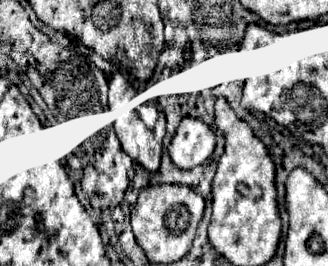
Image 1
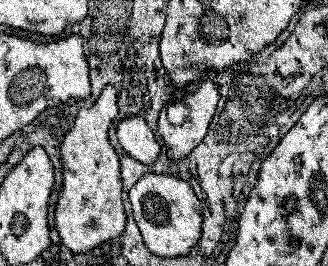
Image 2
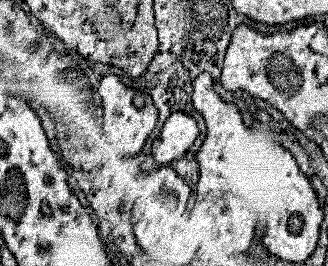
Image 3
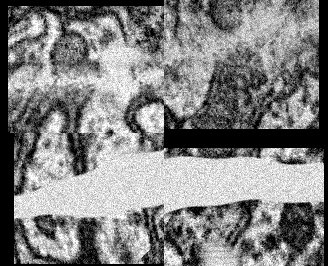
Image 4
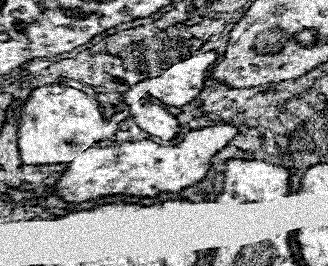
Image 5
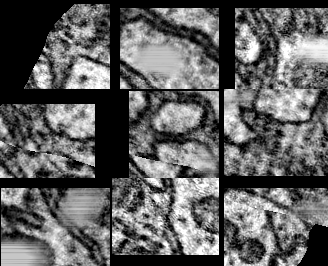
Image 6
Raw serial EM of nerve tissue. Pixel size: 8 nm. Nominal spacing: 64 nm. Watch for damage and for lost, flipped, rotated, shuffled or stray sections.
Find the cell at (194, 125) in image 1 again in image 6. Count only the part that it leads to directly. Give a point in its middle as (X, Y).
(172, 117)

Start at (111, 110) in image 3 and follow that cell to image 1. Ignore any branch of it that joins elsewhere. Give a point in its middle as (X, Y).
(133, 136)

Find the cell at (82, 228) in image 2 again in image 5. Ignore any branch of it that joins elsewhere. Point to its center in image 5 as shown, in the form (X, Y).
(143, 168)

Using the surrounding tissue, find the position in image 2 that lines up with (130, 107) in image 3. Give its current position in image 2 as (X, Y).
(183, 116)

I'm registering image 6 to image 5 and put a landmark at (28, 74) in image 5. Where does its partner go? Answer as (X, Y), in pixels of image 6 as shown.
(32, 132)

